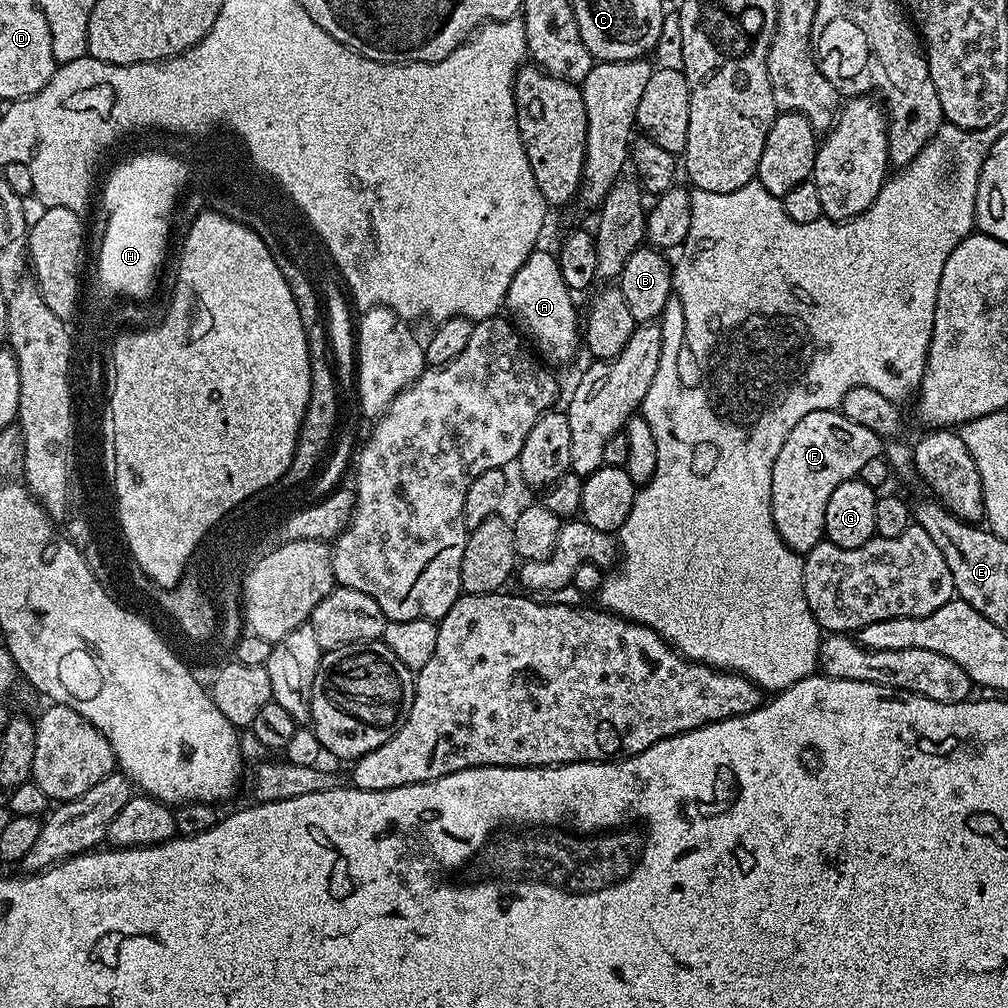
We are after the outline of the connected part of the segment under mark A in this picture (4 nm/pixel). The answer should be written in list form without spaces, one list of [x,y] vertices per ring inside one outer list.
[[[543,250],[531,252],[526,262],[522,262],[504,299],[507,315],[513,325],[527,337],[531,347],[552,366],[566,363],[575,354],[576,344],[578,348],[578,341],[582,336],[582,324],[578,316],[576,320],[576,304],[572,300],[575,300],[574,294],[568,289],[566,282],[562,282],[562,270],[556,256]]]

